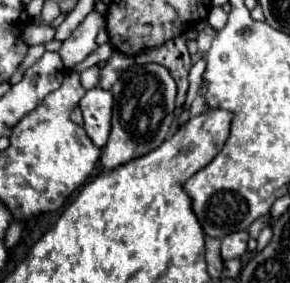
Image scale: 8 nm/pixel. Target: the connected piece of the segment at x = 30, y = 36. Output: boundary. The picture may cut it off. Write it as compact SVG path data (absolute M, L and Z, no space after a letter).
M26 25L22 37L28 45L38 45L38 43L52 41L54 33L56 33L56 29L50 25Z

